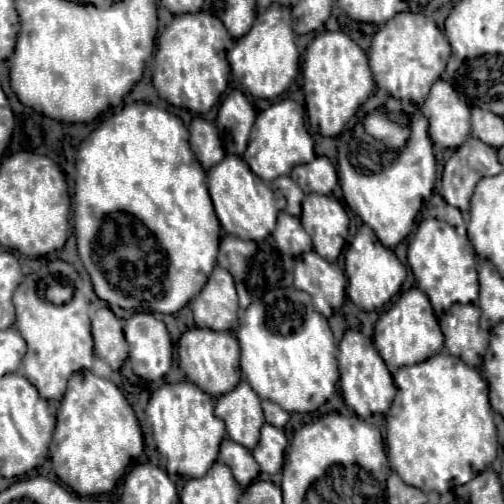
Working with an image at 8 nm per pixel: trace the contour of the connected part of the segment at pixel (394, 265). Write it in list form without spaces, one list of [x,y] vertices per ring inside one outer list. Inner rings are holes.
[[[362,225],[346,249],[346,277],[348,277],[348,299],[364,311],[374,311],[386,305],[402,287],[406,279],[406,269],[398,261],[396,253],[384,247],[368,225]]]

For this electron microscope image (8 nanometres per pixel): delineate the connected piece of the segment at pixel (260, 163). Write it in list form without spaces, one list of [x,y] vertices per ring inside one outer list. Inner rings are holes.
[[[282,99],[257,114],[254,127],[252,127],[252,135],[250,135],[250,145],[244,153],[244,161],[262,181],[272,181],[280,175],[286,175],[292,171],[294,165],[310,163],[314,157],[316,157],[314,143],[312,143],[310,133],[304,127],[302,105],[298,105],[292,99]],[[256,133],[258,133],[258,141],[256,141]]]

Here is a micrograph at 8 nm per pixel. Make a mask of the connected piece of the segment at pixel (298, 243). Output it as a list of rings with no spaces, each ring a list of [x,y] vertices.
[[[282,211],[278,215],[278,225],[276,225],[272,237],[274,237],[278,249],[284,251],[286,255],[298,257],[306,251],[312,251],[312,239],[304,231],[300,219],[294,215],[288,215],[286,211]]]

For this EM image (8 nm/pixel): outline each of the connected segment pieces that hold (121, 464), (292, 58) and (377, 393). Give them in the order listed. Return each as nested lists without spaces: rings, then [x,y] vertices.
[[[90,371],[72,375],[58,409],[58,423],[50,443],[52,467],[60,481],[84,497],[108,493],[134,466],[140,453],[142,431],[122,391],[112,381],[96,377]]]
[[[278,3],[268,7],[264,13],[256,17],[252,31],[240,37],[234,49],[228,53],[232,77],[250,95],[260,99],[276,99],[290,87],[290,83],[298,75],[298,49],[294,43],[294,31],[290,27],[290,21],[284,17],[284,13],[290,13],[290,11]]]
[[[346,331],[338,347],[338,369],[340,369],[340,389],[348,407],[352,407],[360,417],[370,417],[376,413],[386,413],[396,395],[396,387],[384,359],[376,351],[372,339],[360,331]]]

